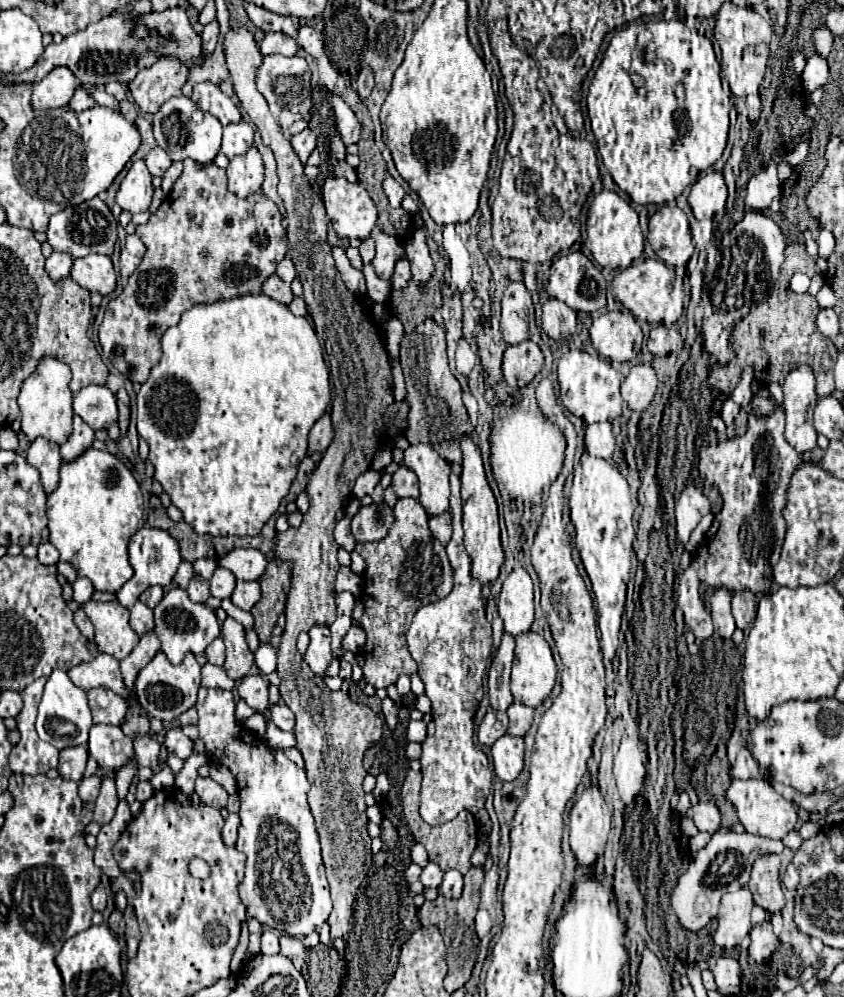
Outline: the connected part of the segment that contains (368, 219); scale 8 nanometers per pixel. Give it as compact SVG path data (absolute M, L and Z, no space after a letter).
M328 178L322 186L328 218L342 238L368 238L376 226L376 206L360 184L344 178Z

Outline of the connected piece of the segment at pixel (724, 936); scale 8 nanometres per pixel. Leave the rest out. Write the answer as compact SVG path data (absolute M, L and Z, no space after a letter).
M748 888L722 896L720 912L716 918L718 928L712 934L716 946L724 950L732 950L740 944L740 940L750 932L750 908L752 906L754 906L754 900Z

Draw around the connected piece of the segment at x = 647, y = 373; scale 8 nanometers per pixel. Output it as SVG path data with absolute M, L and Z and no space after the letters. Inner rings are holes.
M636 364L622 384L622 398L630 410L646 410L656 394L656 372L650 364Z

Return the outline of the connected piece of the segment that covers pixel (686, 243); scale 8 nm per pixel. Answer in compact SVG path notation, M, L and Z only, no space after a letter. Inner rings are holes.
M662 206L648 222L648 242L668 266L684 266L692 252L692 234L688 216L678 206Z

